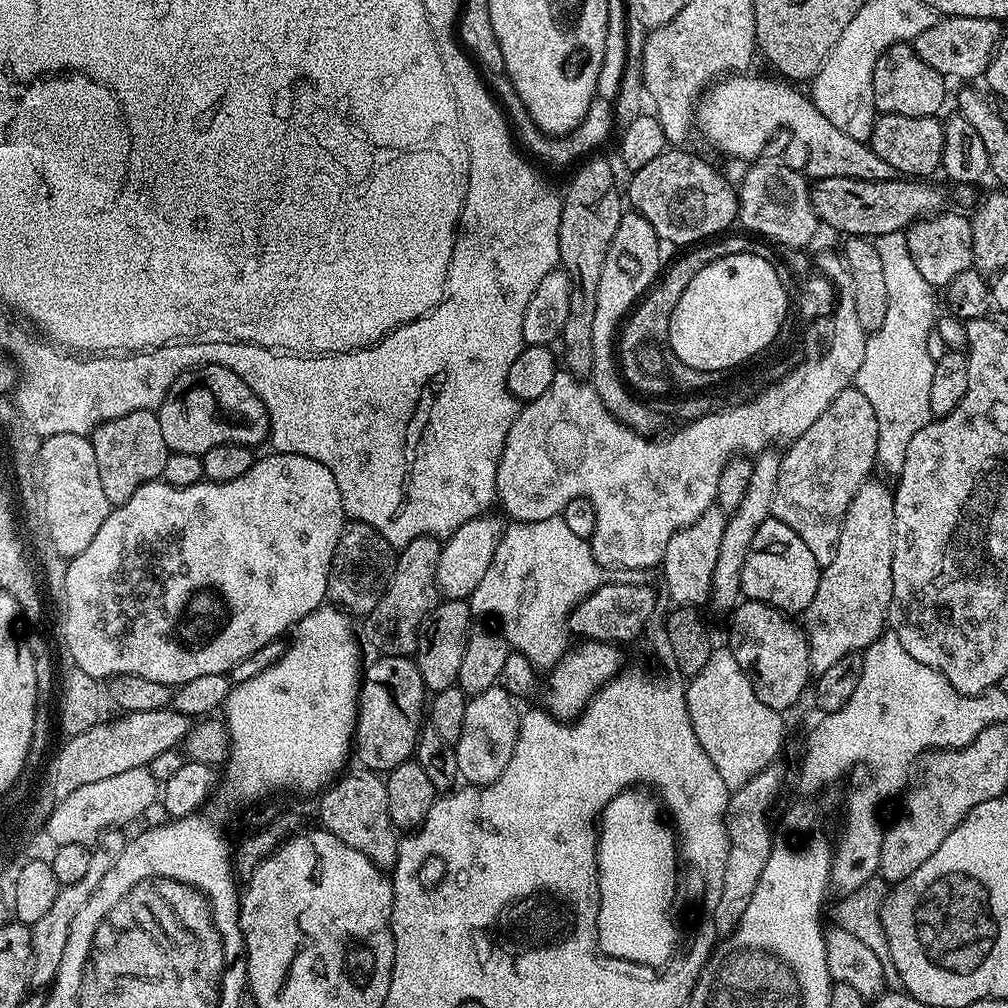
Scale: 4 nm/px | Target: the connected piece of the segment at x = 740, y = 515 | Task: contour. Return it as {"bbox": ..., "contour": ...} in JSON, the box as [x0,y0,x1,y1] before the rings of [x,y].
{"bbox":[710,450,780,614],"contour":[[[765,450],[752,460],[752,473],[750,484],[746,486],[746,494],[742,494],[742,502],[736,507],[736,511],[728,516],[726,530],[722,530],[722,546],[718,546],[718,562],[714,562],[710,604],[724,614],[731,613],[741,599],[740,575],[746,562],[746,554],[750,550],[750,542],[754,542],[758,526],[762,526],[762,522],[766,522],[772,516],[774,486],[778,486],[780,458],[779,451]]]}

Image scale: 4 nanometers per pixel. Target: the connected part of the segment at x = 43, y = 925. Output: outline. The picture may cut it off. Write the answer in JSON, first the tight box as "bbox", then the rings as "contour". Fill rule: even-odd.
{"bbox":[30,828,126,989],"contour":[[[108,828],[95,840],[90,848],[90,867],[87,868],[86,875],[79,882],[63,885],[58,898],[54,898],[50,911],[30,926],[32,930],[31,987],[33,989],[47,989],[56,979],[58,966],[62,966],[62,953],[66,950],[66,941],[70,938],[70,926],[74,926],[74,918],[78,918],[82,906],[86,906],[86,902],[90,902],[90,894],[94,894],[94,890],[98,890],[98,882],[102,882],[102,878],[106,878],[110,866],[114,866],[114,862],[118,862],[126,843],[126,836],[123,836],[122,833],[120,828]]]}

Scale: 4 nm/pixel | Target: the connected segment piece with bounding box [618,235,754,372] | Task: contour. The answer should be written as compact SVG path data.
M744 235L745 237L727 236L713 239L711 242L701 243L699 246L689 247L685 251L688 253L681 260L674 261L672 269L668 273L665 271L644 293L639 303L632 308L630 315L623 321L622 327L618 332L618 358L626 358L626 362L630 362L630 366L625 372L632 372L630 368L634 368L634 360L628 360L628 358L632 356L632 352L636 348L636 340L654 338L654 336L660 336L662 332L668 332L672 311L678 302L678 298L682 298L682 290L686 290L686 286L690 286L690 282L694 279L694 274L698 274L698 270L702 270L702 266L710 266L710 262L714 262L723 256L753 251L754 244L747 240L747 238L749 239L747 235Z

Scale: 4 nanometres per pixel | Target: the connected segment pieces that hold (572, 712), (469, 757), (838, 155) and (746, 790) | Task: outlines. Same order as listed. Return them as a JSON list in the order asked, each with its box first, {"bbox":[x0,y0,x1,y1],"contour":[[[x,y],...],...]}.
[{"bbox":[547,639,625,722],"contour":[[[581,639],[577,644],[580,644],[577,648],[569,647],[564,657],[547,673],[549,688],[547,711],[565,722],[575,720],[595,696],[596,691],[603,684],[609,684],[625,667],[624,656],[620,653],[623,651],[615,644],[585,639]]]},{"bbox":[454,686,521,786],"contour":[[[503,686],[475,693],[466,706],[466,719],[462,721],[462,734],[454,745],[456,761],[460,776],[469,785],[483,786],[493,784],[506,770],[506,762],[510,762],[510,754],[514,754],[514,746],[520,733],[521,713],[516,712],[513,693]]]},{"bbox":[694,74,901,181],"contour":[[[732,74],[715,84],[711,85],[701,96],[699,104],[696,105],[694,117],[695,127],[710,143],[714,144],[720,151],[734,157],[742,158],[744,162],[757,159],[768,142],[776,132],[786,130],[794,134],[797,140],[804,144],[807,162],[803,165],[805,175],[812,180],[822,178],[858,178],[862,181],[892,181],[901,179],[900,171],[874,154],[871,145],[865,141],[851,138],[844,134],[838,126],[830,122],[828,118],[816,106],[811,97],[802,94],[793,83],[784,80],[772,80],[770,78],[756,78],[748,76],[752,74]]]},{"bbox":[710,763,784,936],"contour":[[[773,763],[760,773],[754,774],[744,786],[733,791],[728,797],[728,811],[724,814],[724,825],[728,831],[728,857],[726,874],[722,874],[722,890],[715,893],[716,905],[710,912],[717,933],[728,936],[736,929],[750,898],[754,895],[754,886],[762,878],[762,870],[770,858],[774,841],[768,833],[768,811],[784,784],[784,772],[779,763]]]}]

